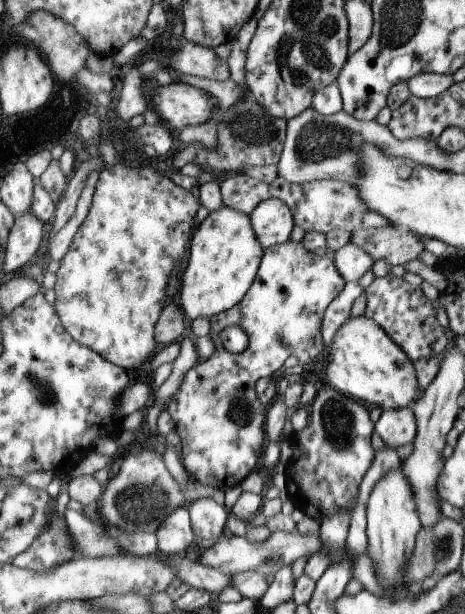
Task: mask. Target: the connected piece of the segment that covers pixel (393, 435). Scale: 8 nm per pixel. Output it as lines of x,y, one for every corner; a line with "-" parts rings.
409,407
384,410
375,423
375,431
385,445
392,449
412,443
417,433
414,411

